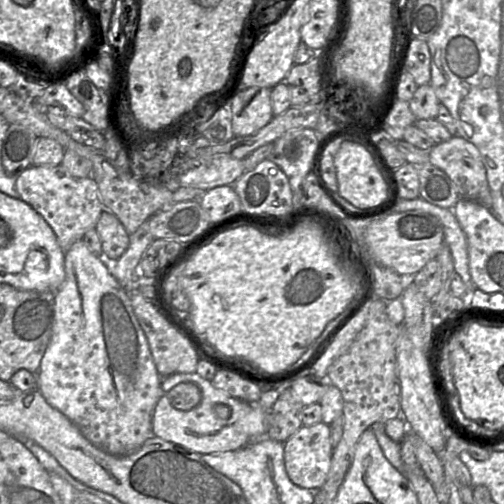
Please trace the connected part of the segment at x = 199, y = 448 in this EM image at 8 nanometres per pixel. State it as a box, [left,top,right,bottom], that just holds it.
[152,373,269,455]

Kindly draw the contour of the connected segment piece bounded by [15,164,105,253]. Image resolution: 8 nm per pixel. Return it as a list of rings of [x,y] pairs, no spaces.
[[[61,164],[54,167],[31,165],[16,179],[19,198],[38,212],[52,228],[58,244],[66,253],[85,233],[95,229],[105,210],[96,181],[92,177],[74,178]]]

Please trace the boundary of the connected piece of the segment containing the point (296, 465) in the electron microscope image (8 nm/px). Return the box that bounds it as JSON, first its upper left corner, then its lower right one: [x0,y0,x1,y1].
[284,425,333,490]

